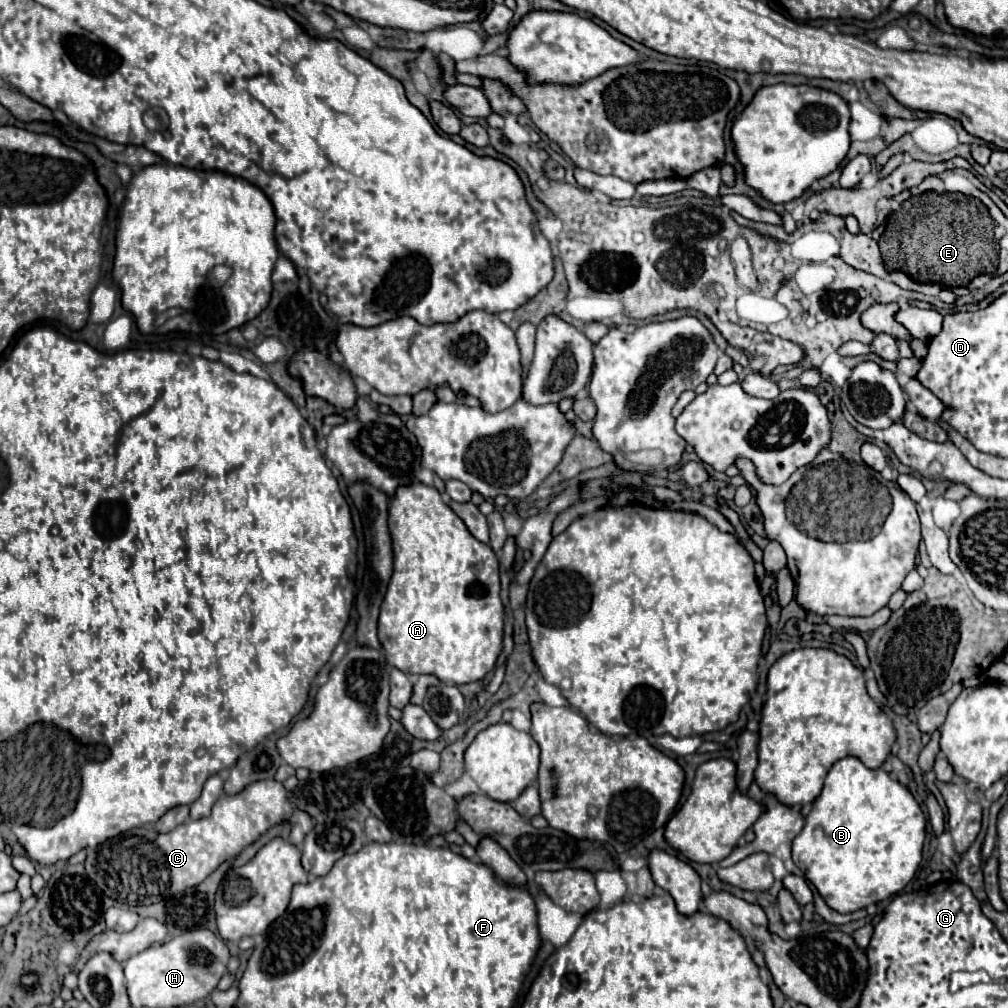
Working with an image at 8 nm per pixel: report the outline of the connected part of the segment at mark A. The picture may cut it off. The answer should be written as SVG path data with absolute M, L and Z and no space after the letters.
M415 482L399 488L389 506L389 532L393 538L395 568L381 602L379 642L391 666L405 674L431 674L441 682L463 686L481 680L495 668L503 646L503 602L499 582L499 560L489 544L471 538L463 520L441 500L435 488Z

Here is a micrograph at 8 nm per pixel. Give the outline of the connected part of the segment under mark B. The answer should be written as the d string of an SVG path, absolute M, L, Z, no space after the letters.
M847 756L831 766L825 786L805 818L801 834L793 840L793 862L801 868L805 878L815 884L827 906L841 914L849 914L869 904L887 900L909 884L921 862L925 824L921 806L903 784L891 778L891 774L883 768L871 770L859 758Z

